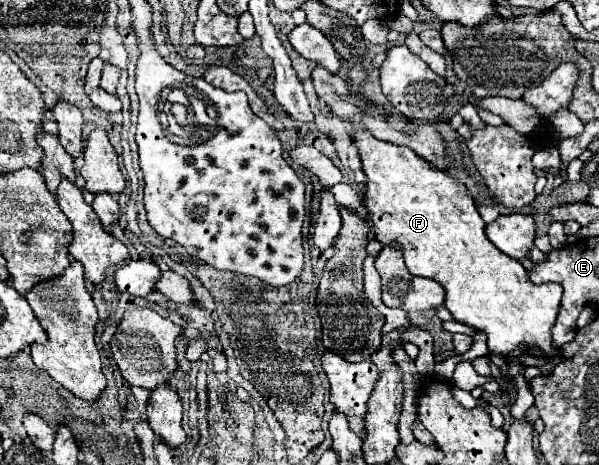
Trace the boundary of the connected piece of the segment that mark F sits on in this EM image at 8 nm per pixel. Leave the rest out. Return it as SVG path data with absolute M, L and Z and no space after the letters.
M354 124L352 140L358 148L358 156L362 160L362 170L366 174L366 192L364 192L364 208L366 220L372 228L372 238L376 238L382 246L400 246L404 264L408 266L412 276L424 276L440 282L446 290L446 308L454 314L454 320L472 326L474 330L482 330L488 334L490 352L508 354L520 342L528 346L542 348L548 356L520 356L526 366L538 366L544 374L550 374L552 366L560 362L560 356L550 346L550 328L556 320L562 286L558 284L532 284L526 276L524 266L502 254L484 234L484 220L480 218L474 199L466 186L446 172L434 168L430 162L420 158L406 146L396 146L390 142L382 142L374 138L362 124Z

